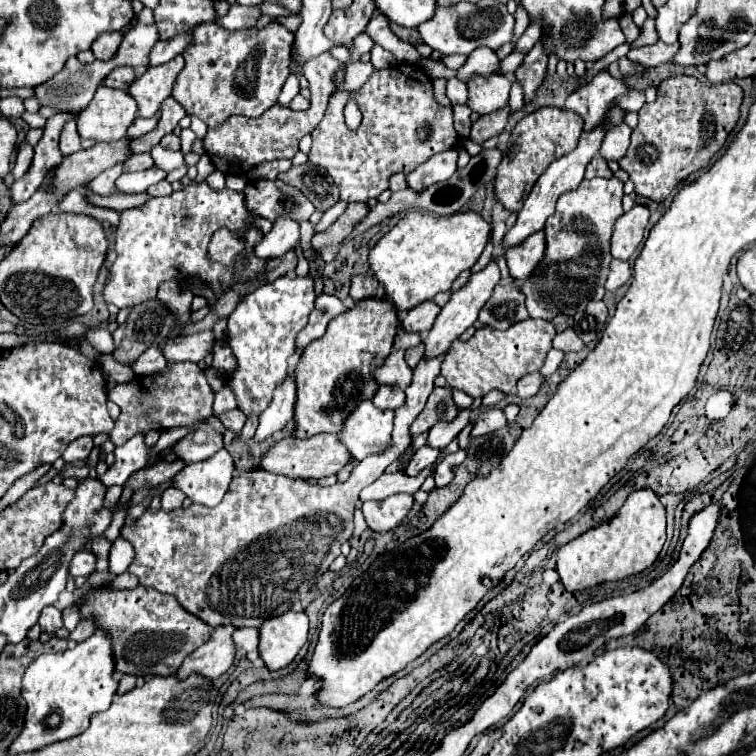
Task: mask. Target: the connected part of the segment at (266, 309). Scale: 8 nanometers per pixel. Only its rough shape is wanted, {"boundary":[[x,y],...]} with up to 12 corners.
{"boundary":[[281,276],[233,310],[227,378],[261,414],[305,328],[311,276]]}

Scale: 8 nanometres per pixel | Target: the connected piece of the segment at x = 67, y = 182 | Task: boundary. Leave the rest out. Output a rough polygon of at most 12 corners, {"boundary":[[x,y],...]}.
{"boundary":[[129,138],[101,142],[65,156],[57,186],[83,188],[103,170],[125,162]]}

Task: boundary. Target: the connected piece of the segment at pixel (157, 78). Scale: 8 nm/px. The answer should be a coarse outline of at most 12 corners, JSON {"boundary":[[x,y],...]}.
{"boundary":[[183,56],[147,68],[129,94],[153,116],[183,70]]}

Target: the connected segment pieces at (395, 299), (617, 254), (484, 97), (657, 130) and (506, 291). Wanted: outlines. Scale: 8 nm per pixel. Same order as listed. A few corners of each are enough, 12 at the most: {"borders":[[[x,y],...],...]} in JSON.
{"borders":[[[413,210],[369,264],[397,310],[449,290],[489,242],[473,210]],[[635,204],[617,220],[611,256],[629,260],[643,240],[649,210]],[[495,72],[471,78],[467,106],[489,114],[509,102],[511,82]],[[671,76],[621,170],[663,202],[737,126],[743,90]],[[497,284],[479,322],[505,330],[529,318],[525,296]]]}

